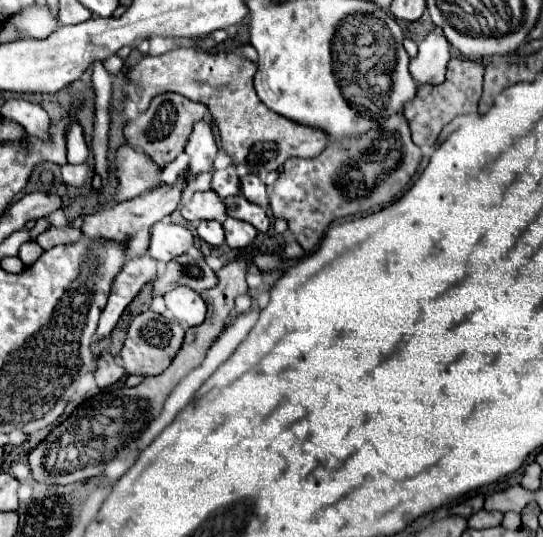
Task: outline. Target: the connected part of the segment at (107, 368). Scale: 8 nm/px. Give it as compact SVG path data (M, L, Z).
M103 352L97 358L97 368L95 368L93 374L95 374L97 386L99 388L107 388L107 386L115 384L125 374L125 370L119 366L119 362L109 352Z

